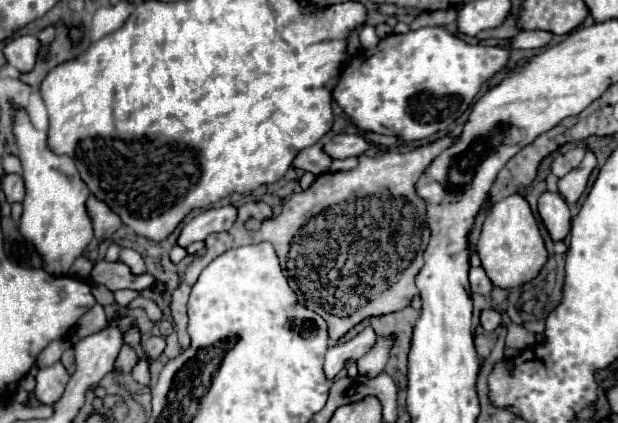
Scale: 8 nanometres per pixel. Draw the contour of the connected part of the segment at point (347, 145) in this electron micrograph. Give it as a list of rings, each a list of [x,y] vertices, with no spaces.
[[[336,134],[334,138],[324,142],[324,152],[332,160],[346,160],[352,156],[360,156],[368,148],[370,146],[366,144],[366,140],[356,136],[356,134]]]

